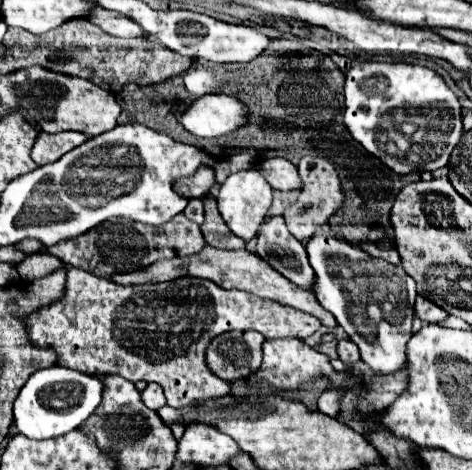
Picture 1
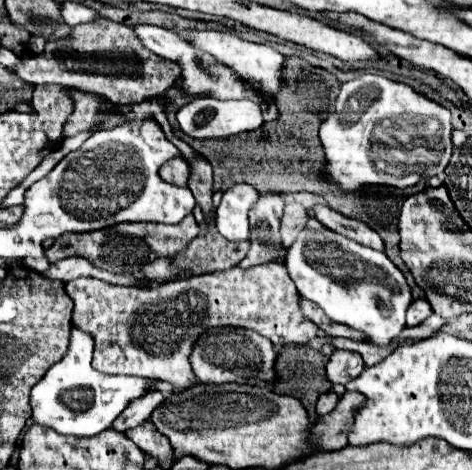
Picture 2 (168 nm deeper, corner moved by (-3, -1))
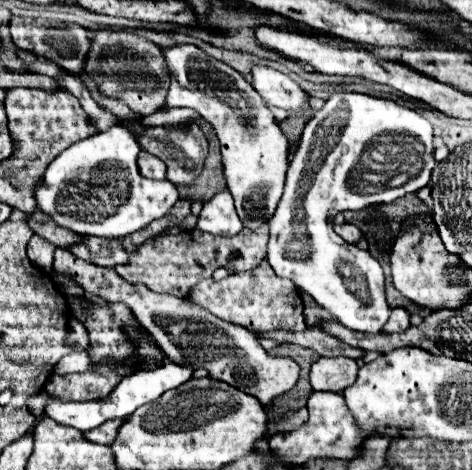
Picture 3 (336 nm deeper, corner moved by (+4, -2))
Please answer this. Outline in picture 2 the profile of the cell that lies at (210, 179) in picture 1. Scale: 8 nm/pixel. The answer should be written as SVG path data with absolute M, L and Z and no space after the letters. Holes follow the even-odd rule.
M175 157L175 159L169 159L167 163L163 163L163 167L159 167L159 175L167 181L167 183L173 183L173 185L187 185L187 179L189 179L189 163L183 161L181 157Z

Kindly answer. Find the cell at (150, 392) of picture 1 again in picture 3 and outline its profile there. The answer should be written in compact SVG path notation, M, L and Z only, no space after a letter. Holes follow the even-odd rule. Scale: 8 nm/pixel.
M110 420L108 424L102 424L100 428L86 432L84 436L88 436L88 440L94 440L96 444L112 444L118 436L118 428L124 424L124 420Z

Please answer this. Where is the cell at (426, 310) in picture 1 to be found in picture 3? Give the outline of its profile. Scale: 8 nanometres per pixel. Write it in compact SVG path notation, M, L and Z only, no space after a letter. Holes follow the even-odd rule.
M392 308L392 316L384 324L382 332L404 332L408 328L410 328L410 312L406 308Z

